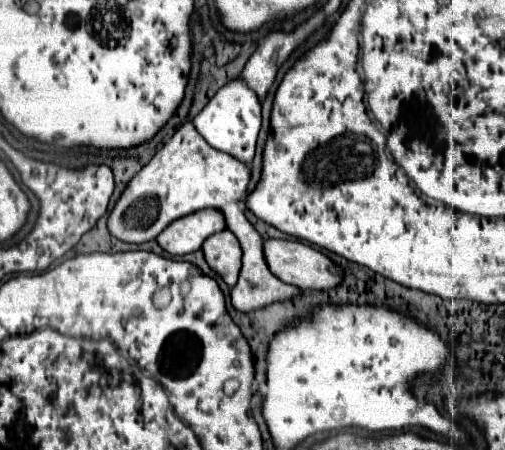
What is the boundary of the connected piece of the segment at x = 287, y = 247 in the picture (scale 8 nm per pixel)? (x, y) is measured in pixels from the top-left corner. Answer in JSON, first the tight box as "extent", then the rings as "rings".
{"extent":[265,239,343,291],"rings":[[[269,239],[269,241],[265,241],[265,259],[267,259],[267,265],[271,267],[273,275],[277,275],[277,277],[281,277],[281,281],[297,285],[301,289],[325,291],[325,289],[339,287],[343,281],[343,271],[325,253],[321,253],[301,241]]]}

